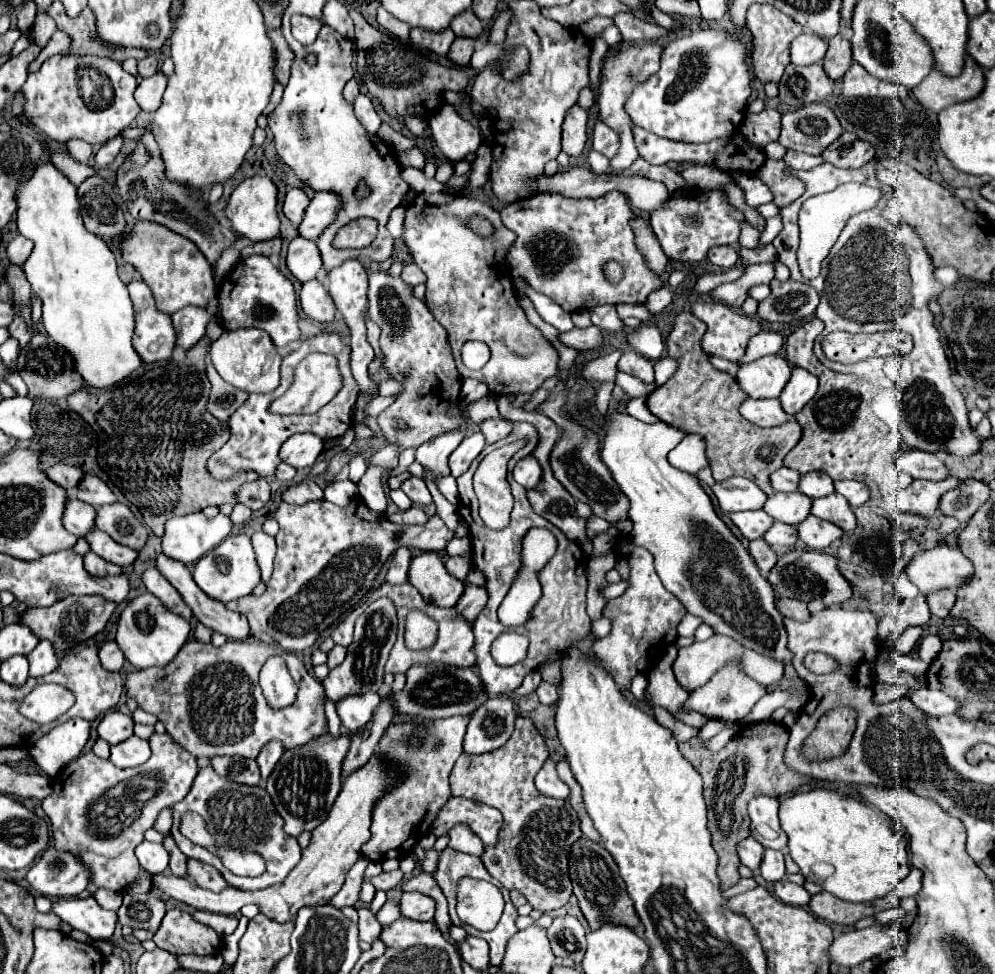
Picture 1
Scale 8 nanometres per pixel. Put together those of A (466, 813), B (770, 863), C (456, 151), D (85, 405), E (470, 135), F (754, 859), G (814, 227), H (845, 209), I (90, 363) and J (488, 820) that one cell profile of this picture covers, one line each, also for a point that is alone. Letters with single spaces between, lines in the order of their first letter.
A J
B
C E
D
F
G H
I

